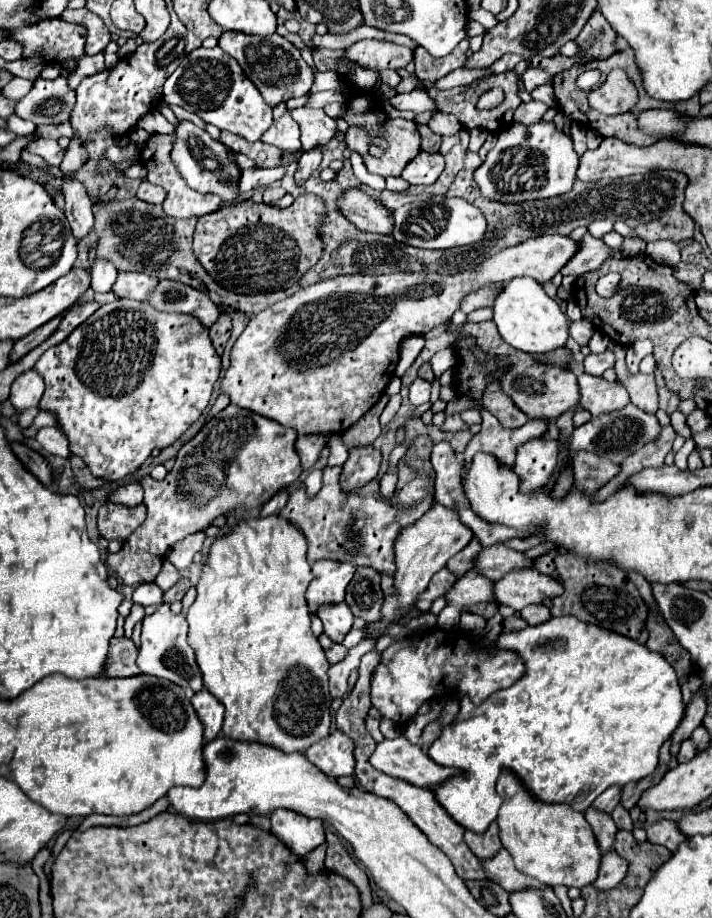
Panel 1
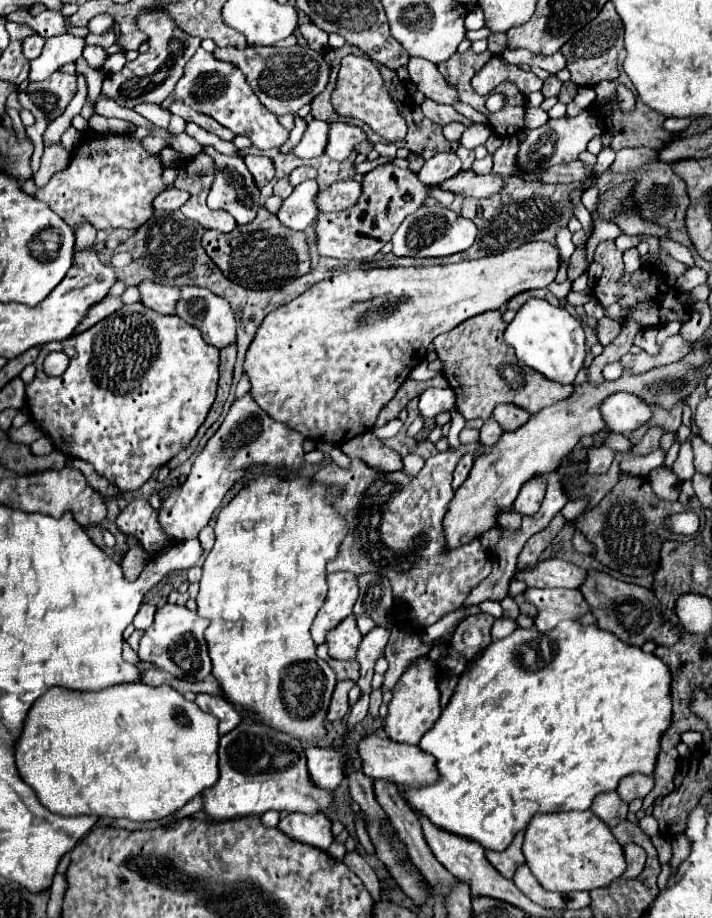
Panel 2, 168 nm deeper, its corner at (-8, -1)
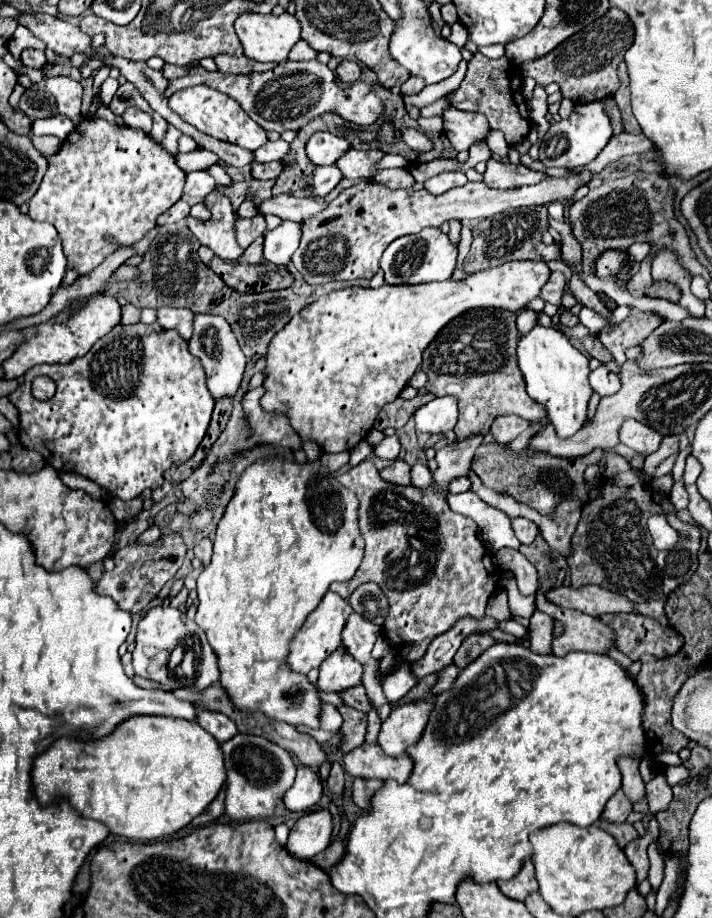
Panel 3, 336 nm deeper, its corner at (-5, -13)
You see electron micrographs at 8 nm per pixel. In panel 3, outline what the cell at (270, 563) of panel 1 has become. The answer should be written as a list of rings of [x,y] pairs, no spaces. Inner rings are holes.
[[[271,458],[271,460],[257,460],[255,464],[251,464],[239,478],[237,488],[235,488],[235,496],[231,498],[231,502],[227,504],[227,510],[223,514],[223,518],[217,524],[217,538],[213,542],[213,560],[211,564],[199,574],[197,578],[197,594],[199,594],[199,606],[197,606],[197,614],[195,614],[195,624],[199,628],[205,630],[207,640],[211,644],[211,648],[217,654],[219,660],[219,682],[225,688],[227,696],[231,698],[231,702],[239,708],[239,710],[247,710],[247,712],[255,712],[259,710],[261,714],[265,714],[269,720],[277,720],[277,722],[287,722],[291,726],[309,726],[309,728],[319,728],[319,720],[321,720],[321,704],[323,700],[319,698],[319,688],[309,682],[309,678],[305,674],[293,672],[287,666],[287,654],[289,654],[289,646],[293,636],[299,632],[299,628],[305,624],[303,620],[315,610],[315,606],[319,606],[321,598],[325,596],[325,592],[329,590],[331,582],[337,580],[349,580],[361,558],[363,558],[363,538],[359,536],[359,528],[357,528],[357,506],[359,502],[355,500],[355,494],[349,492],[345,486],[341,486],[335,476],[321,468],[319,462],[307,462],[307,464],[295,464],[295,462],[285,462],[281,458]]]

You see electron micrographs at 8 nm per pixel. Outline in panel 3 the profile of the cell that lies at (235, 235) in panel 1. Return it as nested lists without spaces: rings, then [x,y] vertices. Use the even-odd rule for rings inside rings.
[[[259,236],[241,256],[239,260],[223,260],[219,258],[217,254],[213,254],[207,246],[201,246],[199,248],[199,258],[201,262],[211,268],[227,286],[231,286],[233,290],[237,292],[243,292],[243,294],[253,294],[253,292],[267,292],[267,290],[283,290],[283,288],[289,288],[295,278],[293,274],[285,268],[285,266],[277,266],[273,262],[267,262],[263,258],[263,236]]]

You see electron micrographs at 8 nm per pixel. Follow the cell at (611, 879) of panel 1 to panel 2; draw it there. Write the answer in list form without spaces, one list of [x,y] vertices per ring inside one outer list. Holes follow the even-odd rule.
[[[626,844],[624,854],[626,854],[626,864],[628,864],[626,872],[624,872],[624,878],[636,878],[644,870],[646,852],[638,844]]]

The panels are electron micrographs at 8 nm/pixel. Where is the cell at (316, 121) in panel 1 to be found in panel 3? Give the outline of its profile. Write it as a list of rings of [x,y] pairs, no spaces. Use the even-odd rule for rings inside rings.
[[[349,148],[335,164],[341,170],[343,178],[349,180],[367,180],[375,174],[375,162],[381,160],[383,152],[379,148],[373,150],[355,150]]]

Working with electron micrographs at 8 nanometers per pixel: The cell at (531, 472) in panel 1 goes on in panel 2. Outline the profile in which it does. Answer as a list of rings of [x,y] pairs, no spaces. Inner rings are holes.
[[[536,476],[536,478],[528,480],[526,488],[520,490],[518,500],[514,500],[514,510],[522,516],[532,516],[534,512],[538,512],[544,494],[546,494],[546,478],[544,476]]]

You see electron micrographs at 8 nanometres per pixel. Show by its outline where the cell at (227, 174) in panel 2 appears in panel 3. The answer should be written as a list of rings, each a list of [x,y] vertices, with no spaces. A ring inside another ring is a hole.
[[[235,212],[235,238],[237,244],[245,250],[257,236],[265,234],[265,218],[263,214],[257,214],[253,218],[243,218]]]

